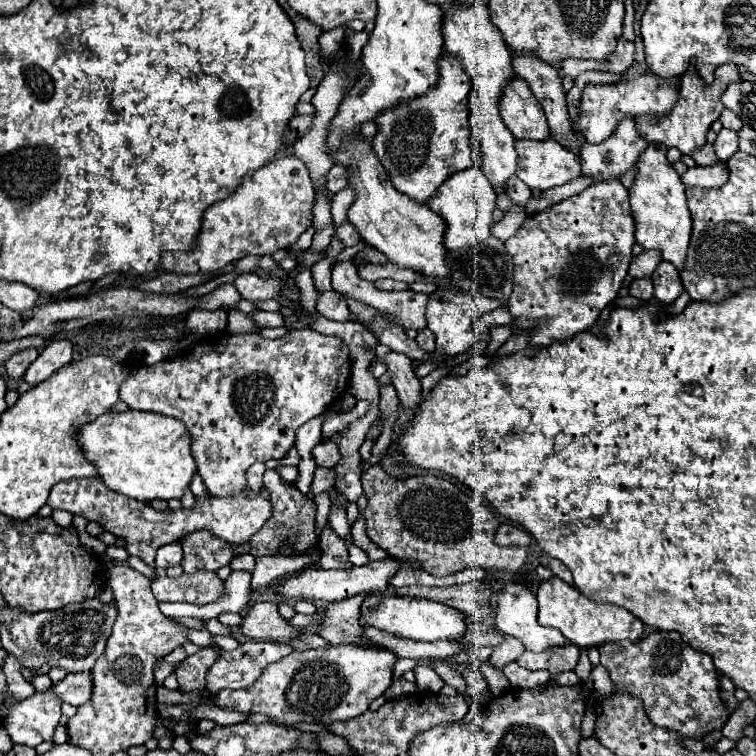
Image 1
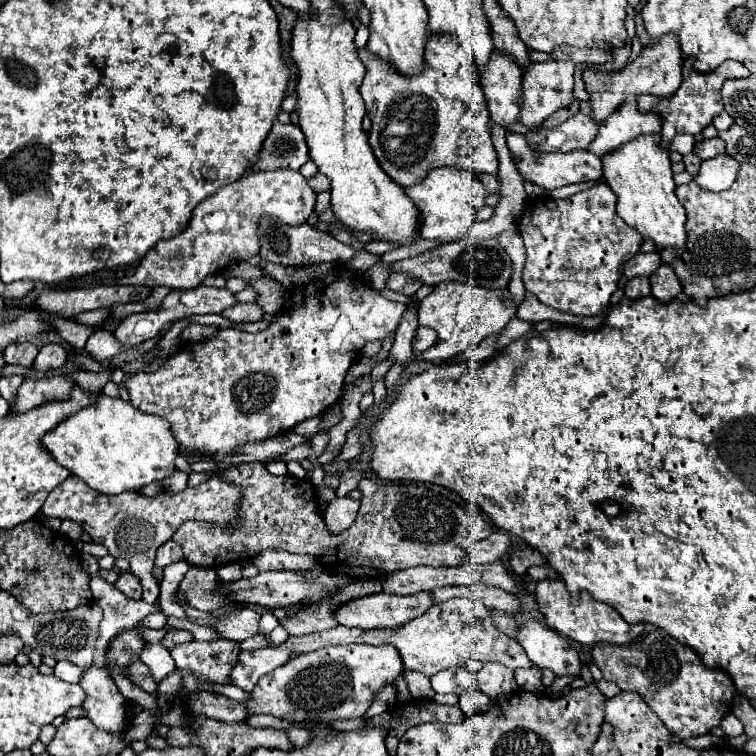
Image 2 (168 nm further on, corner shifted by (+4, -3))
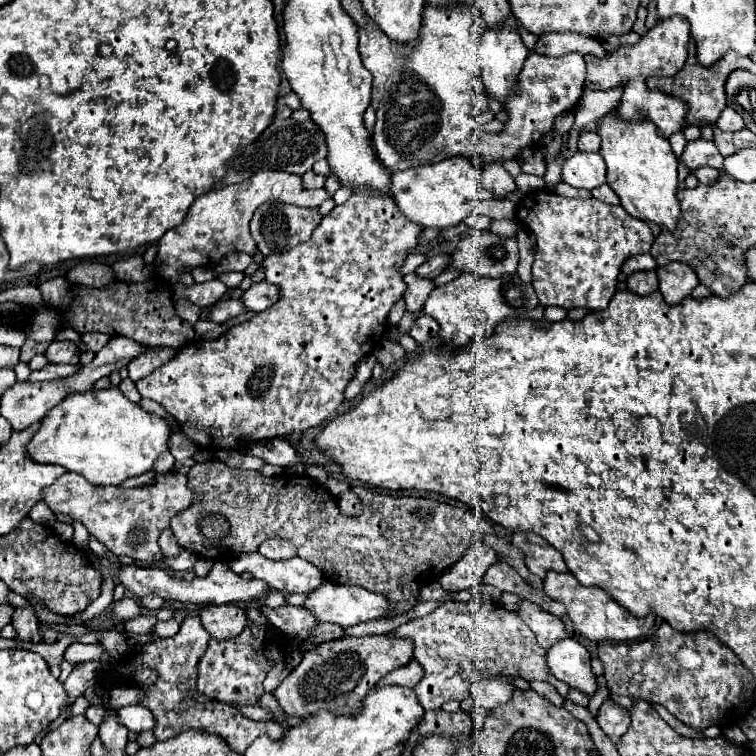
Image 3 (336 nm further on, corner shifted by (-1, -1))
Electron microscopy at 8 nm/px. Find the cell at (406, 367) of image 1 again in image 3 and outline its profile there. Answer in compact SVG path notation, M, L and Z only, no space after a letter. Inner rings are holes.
M406 274L404 276L404 282L408 286L406 294L404 294L404 300L406 300L406 310L408 312L418 312L422 310L428 294L432 292L432 288L436 286L434 280L428 280L428 278L422 278L418 274Z

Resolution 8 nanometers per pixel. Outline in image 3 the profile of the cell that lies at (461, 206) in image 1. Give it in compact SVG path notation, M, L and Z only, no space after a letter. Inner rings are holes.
M466 156L446 158L436 164L422 164L402 172L390 174L390 194L400 212L424 228L450 228L464 222L476 208L482 174L470 164Z

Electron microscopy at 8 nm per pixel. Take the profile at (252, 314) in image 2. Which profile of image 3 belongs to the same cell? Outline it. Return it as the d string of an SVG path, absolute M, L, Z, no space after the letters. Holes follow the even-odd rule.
M220 300L214 304L214 308L208 312L206 318L212 322L226 322L242 312L246 312L242 300Z

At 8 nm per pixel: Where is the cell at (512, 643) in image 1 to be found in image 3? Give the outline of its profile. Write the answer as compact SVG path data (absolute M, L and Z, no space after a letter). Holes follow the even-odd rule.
M498 678L478 680L470 688L470 694L472 694L474 702L480 708L484 708L486 712L494 710L500 704L506 704L510 700L512 692L514 692L514 686L508 684L506 680L498 680Z

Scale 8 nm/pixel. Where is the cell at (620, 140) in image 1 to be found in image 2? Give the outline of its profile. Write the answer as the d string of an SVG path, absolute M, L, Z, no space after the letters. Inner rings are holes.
M625 102L609 122L603 122L599 126L599 132L595 140L589 144L587 152L603 158L611 154L613 150L625 146L627 142L635 140L643 134L655 134L661 122L657 122L657 114L641 114L637 110L637 102Z

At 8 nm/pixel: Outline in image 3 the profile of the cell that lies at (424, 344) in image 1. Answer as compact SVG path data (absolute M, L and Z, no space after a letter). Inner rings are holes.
M422 314L420 318L416 318L416 320L414 320L412 330L410 330L410 336L412 336L418 344L422 344L422 342L426 342L428 338L436 336L436 334L438 334L438 330L440 330L438 322L436 322L434 318L430 318L430 316Z

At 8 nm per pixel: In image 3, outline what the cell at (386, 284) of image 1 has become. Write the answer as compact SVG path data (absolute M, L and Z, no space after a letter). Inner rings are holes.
M448 254L432 256L432 258L428 258L428 262L424 262L424 264L416 270L416 274L432 280L432 278L436 278L440 272L444 272L450 262L452 262L452 256L448 256Z

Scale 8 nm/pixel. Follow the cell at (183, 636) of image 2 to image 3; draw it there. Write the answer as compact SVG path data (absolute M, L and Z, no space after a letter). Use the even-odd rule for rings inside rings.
M186 616L180 632L172 638L164 638L164 640L152 640L144 646L138 646L134 650L128 650L128 654L124 658L120 658L120 662L110 662L110 666L106 666L104 670L100 670L100 678L98 678L98 686L104 688L114 688L120 682L116 680L116 676L130 684L132 682L132 674L134 668L132 666L146 666L158 672L156 682L148 684L148 686L140 686L138 682L134 682L134 686L144 690L144 696L140 700L140 704L150 708L154 718L156 718L156 726L154 726L154 736L156 740L170 740L176 734L184 732L184 730L204 730L204 732L214 732L218 736L222 736L226 740L226 744L238 752L244 754L244 750L260 736L260 734L268 734L272 740L280 740L284 734L284 728L270 720L270 722L256 722L250 720L246 716L242 716L242 712L230 704L222 704L216 700L210 700L208 696L202 696L196 692L196 678L198 678L198 662L202 658L202 654L206 652L210 634L202 628L198 616Z

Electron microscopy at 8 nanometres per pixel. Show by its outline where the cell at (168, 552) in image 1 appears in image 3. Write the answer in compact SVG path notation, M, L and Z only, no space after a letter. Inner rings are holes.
M170 528L164 530L164 532L160 534L160 538L158 538L158 546L160 546L160 550L164 552L164 556L176 556L176 554L182 552L182 548L180 548L178 542L174 540L174 534L170 532Z

